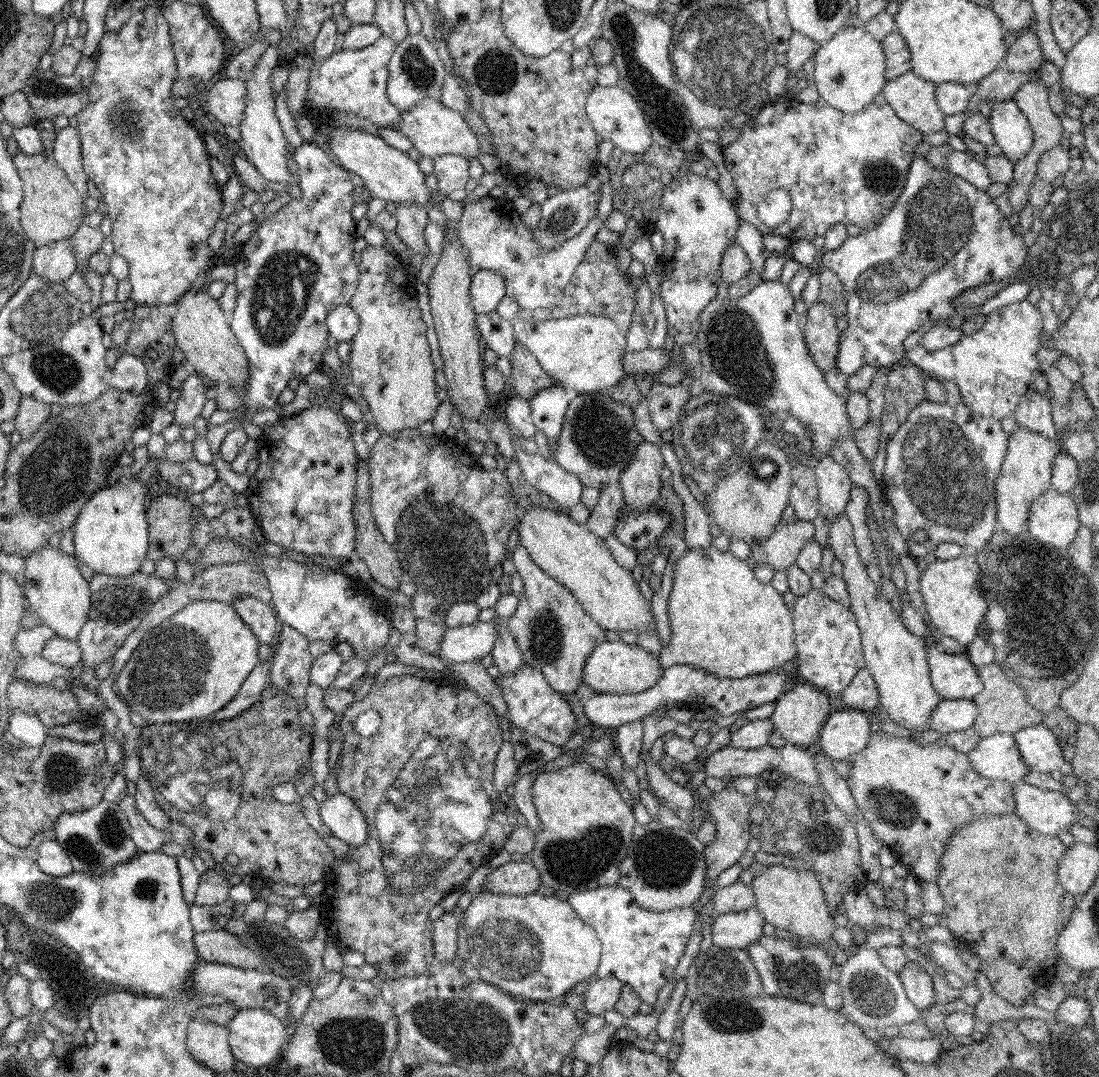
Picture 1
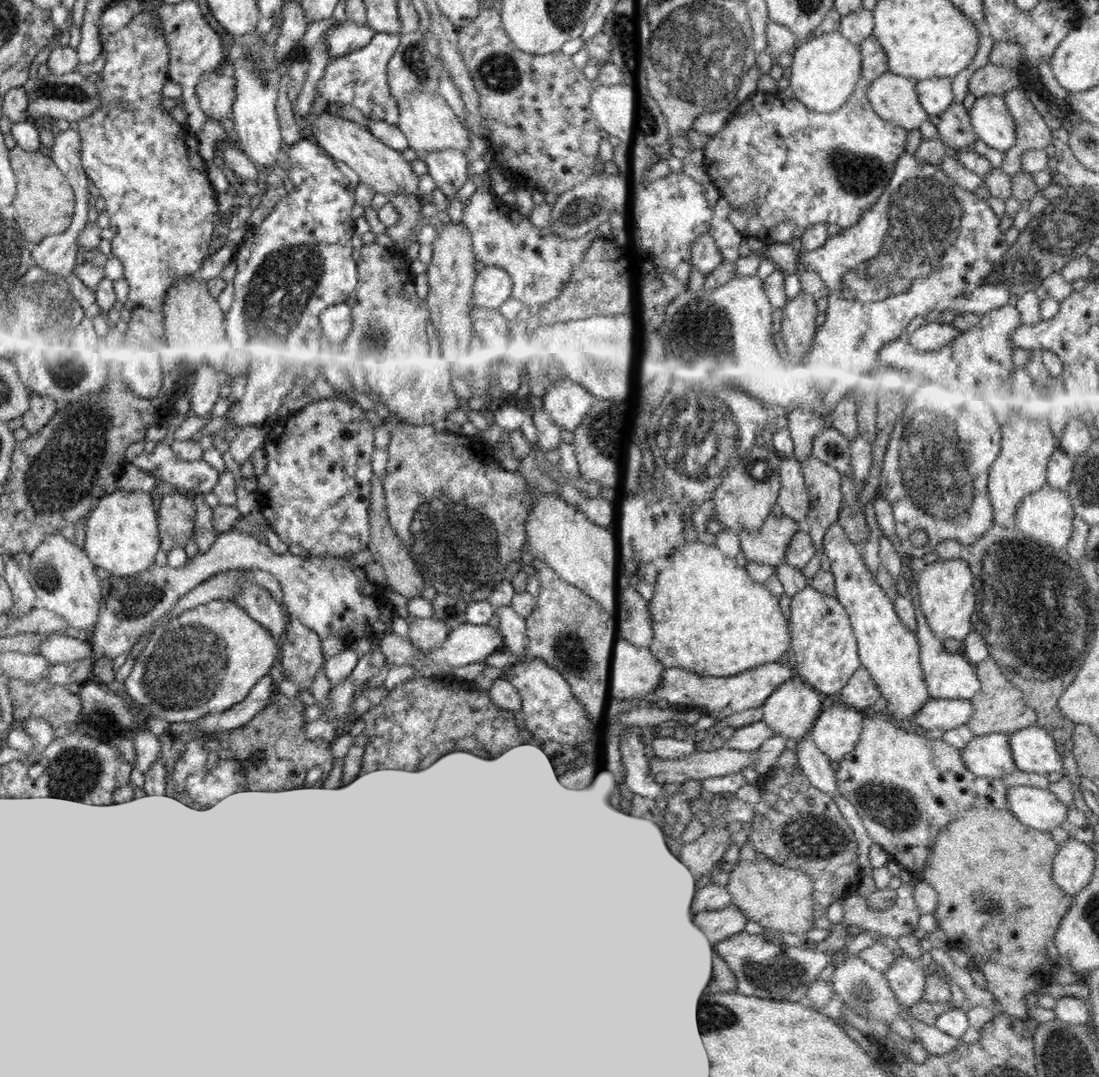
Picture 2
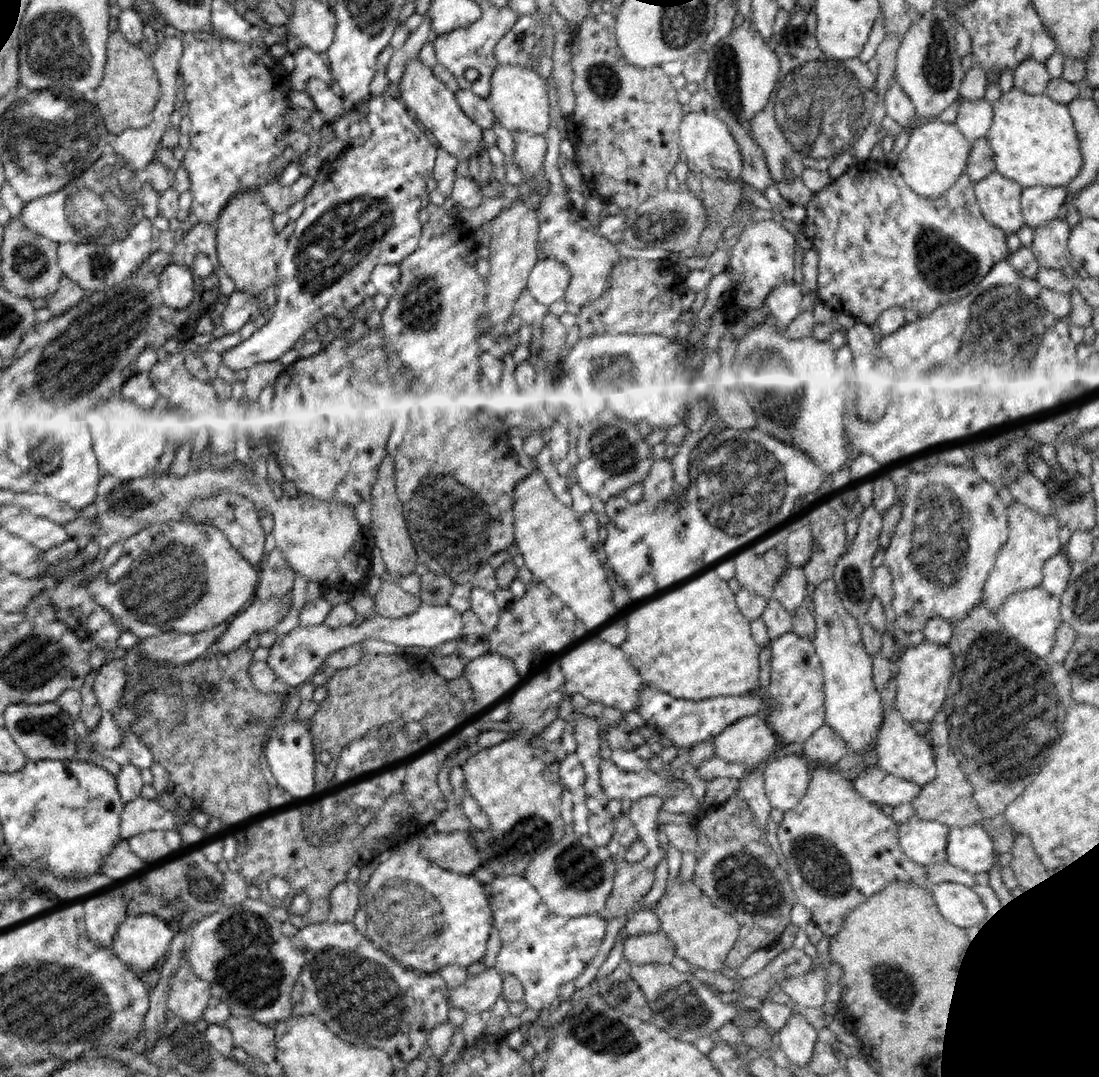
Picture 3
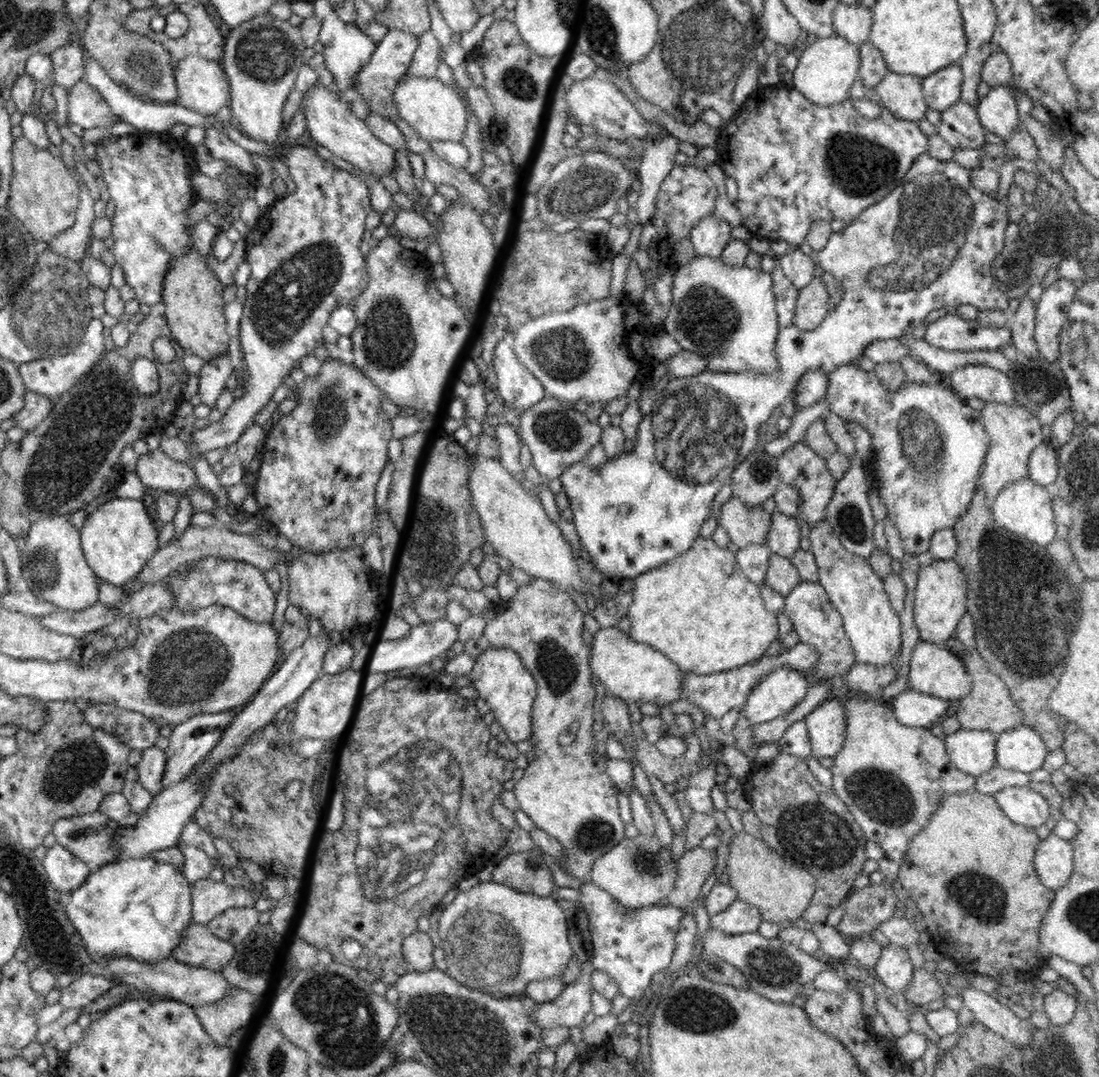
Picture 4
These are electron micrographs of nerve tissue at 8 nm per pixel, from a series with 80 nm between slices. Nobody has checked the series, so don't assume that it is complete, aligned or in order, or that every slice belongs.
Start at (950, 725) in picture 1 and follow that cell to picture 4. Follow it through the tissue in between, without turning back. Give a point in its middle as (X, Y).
(912, 708)

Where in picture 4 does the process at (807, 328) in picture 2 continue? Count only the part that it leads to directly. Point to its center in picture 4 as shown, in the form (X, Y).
(813, 300)

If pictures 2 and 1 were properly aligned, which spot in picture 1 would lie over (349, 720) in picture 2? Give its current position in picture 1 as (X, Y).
(332, 719)

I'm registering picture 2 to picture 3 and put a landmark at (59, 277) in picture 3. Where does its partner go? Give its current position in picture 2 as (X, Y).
(26, 393)

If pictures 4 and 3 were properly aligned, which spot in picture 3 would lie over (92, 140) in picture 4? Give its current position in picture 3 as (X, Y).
(187, 46)

